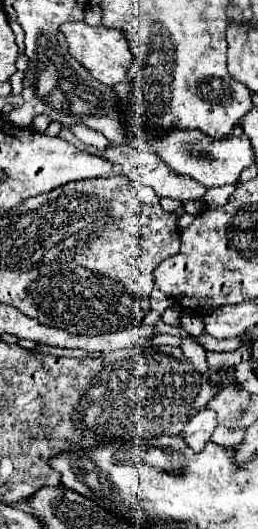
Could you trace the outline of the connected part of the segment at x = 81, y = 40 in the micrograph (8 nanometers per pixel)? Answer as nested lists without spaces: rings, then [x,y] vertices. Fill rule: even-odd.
[[[66,22],[60,26],[60,32],[68,42],[68,50],[72,52],[72,58],[80,62],[92,74],[92,78],[100,80],[106,86],[114,86],[126,78],[126,72],[132,64],[132,52],[122,32],[104,26],[92,28],[86,22]]]

